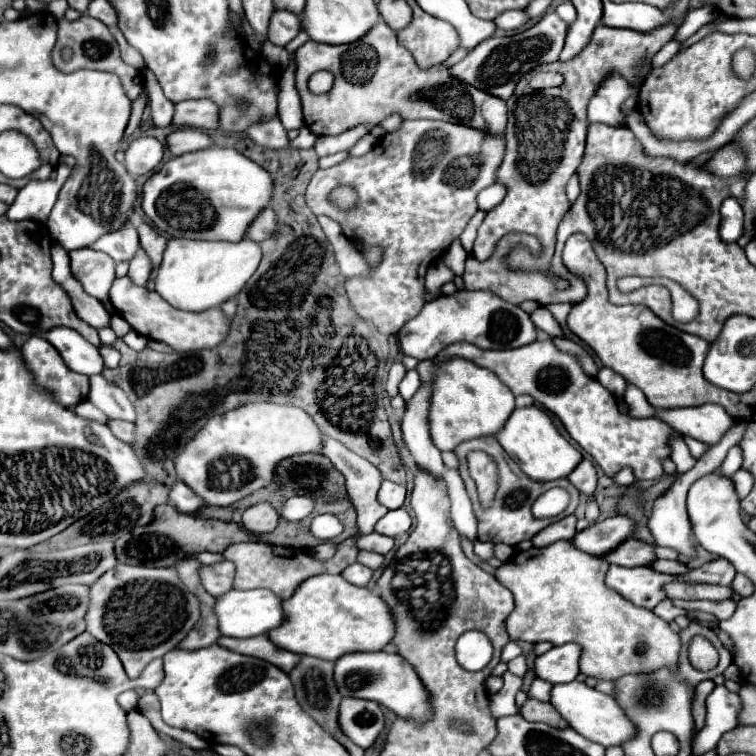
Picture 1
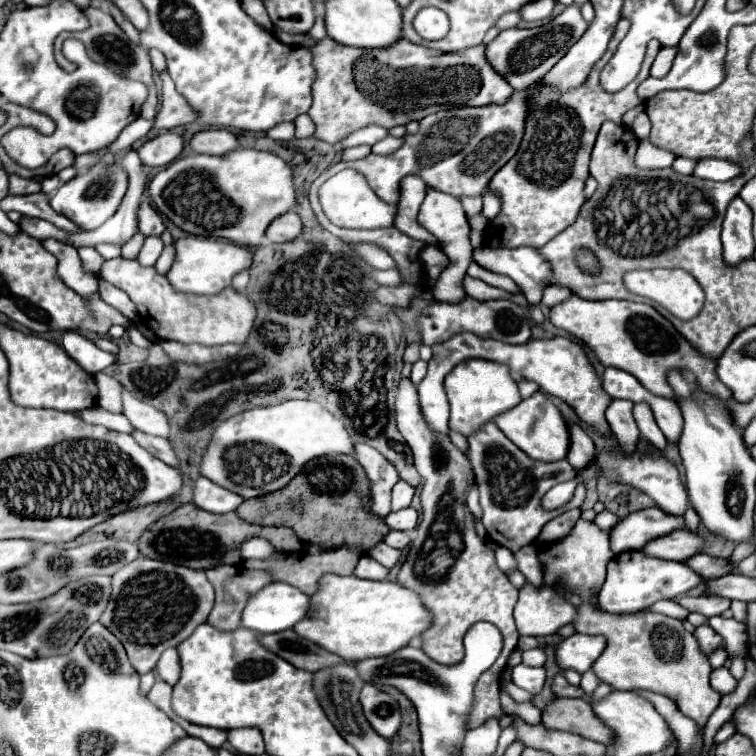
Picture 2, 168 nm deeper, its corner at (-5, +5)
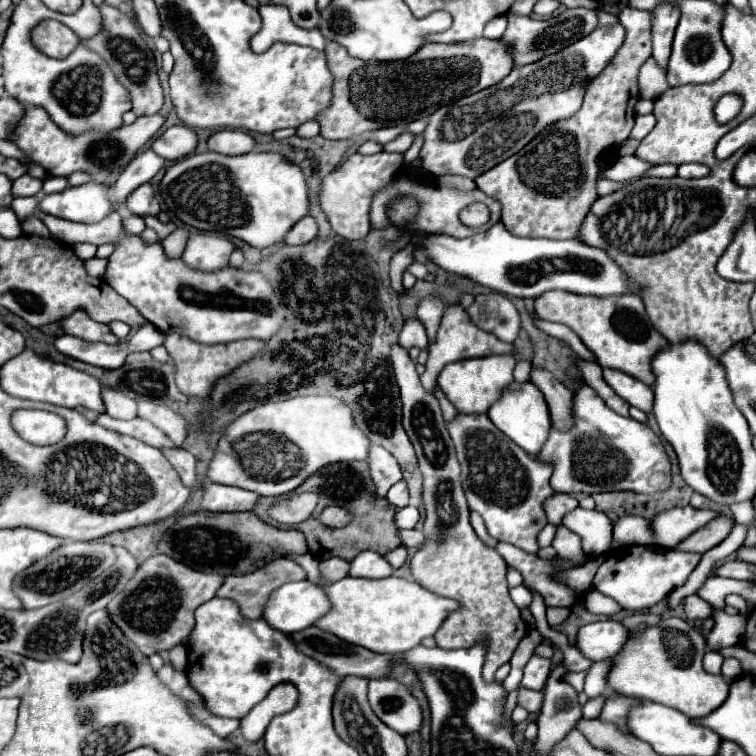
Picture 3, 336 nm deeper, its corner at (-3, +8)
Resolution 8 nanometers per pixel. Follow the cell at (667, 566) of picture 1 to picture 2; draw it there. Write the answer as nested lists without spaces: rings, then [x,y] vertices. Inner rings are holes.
[[[694,554],[692,558],[686,560],[686,564],[688,564],[694,572],[698,572],[700,576],[704,576],[706,580],[734,572],[732,566],[728,564],[728,560],[724,562],[724,560],[720,560],[720,558],[712,558],[712,556],[708,556],[708,554]]]

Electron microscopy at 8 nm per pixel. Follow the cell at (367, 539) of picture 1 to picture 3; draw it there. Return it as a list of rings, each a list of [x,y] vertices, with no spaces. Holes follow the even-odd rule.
[[[410,529],[410,531],[400,531],[402,535],[402,545],[404,547],[420,547],[424,543],[424,533],[418,529]]]

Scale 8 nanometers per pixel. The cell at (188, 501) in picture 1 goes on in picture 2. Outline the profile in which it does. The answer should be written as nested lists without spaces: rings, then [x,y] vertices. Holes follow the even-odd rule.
[[[200,476],[196,480],[196,486],[194,486],[194,496],[192,496],[192,502],[206,510],[206,512],[212,512],[212,514],[224,514],[224,512],[232,512],[236,510],[244,498],[240,498],[238,494],[226,490],[226,488],[220,488],[218,484],[210,482],[208,478]]]

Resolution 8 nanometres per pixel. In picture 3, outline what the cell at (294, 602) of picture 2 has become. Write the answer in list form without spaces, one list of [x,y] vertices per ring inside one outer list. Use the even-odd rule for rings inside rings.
[[[310,581],[286,583],[274,591],[266,603],[264,619],[278,631],[288,635],[312,627],[322,615],[332,609],[324,591]]]

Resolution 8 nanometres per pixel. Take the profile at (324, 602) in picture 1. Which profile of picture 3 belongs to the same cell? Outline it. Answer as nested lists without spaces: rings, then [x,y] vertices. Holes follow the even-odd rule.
[[[344,577],[342,581],[326,587],[326,593],[332,601],[332,611],[324,615],[316,627],[374,653],[392,655],[410,651],[420,645],[424,637],[432,637],[442,621],[460,607],[456,599],[434,595],[420,583],[400,577],[386,577],[378,581]]]

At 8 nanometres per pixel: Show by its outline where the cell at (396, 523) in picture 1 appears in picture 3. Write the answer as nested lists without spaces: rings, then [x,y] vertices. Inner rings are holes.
[[[404,507],[396,511],[396,525],[398,529],[414,529],[420,519],[420,513],[416,507]]]

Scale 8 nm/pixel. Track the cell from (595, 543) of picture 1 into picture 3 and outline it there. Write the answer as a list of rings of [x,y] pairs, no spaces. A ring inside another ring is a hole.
[[[690,505],[678,507],[656,515],[652,521],[652,531],[660,547],[674,549],[678,543],[682,543],[694,531],[702,529],[714,517],[718,517],[718,513],[712,509],[694,509]]]

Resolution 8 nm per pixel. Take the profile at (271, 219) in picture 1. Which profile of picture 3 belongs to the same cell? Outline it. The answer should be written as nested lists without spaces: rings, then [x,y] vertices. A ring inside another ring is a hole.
[[[304,217],[286,235],[286,245],[304,245],[304,243],[310,243],[316,235],[318,235],[316,219],[314,217]]]

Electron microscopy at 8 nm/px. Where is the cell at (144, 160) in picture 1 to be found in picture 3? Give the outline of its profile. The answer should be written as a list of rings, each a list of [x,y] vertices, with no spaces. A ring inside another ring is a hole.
[[[178,125],[178,127],[170,127],[166,129],[154,143],[152,143],[152,149],[168,159],[168,161],[178,161],[178,159],[184,159],[186,155],[194,153],[198,145],[198,137],[196,133],[186,127],[186,125]]]

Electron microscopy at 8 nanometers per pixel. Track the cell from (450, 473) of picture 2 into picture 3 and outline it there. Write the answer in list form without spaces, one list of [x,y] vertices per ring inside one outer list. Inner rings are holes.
[[[394,345],[390,349],[390,359],[402,393],[402,425],[416,449],[420,471],[424,475],[426,521],[422,531],[426,533],[428,541],[412,557],[410,571],[414,581],[418,581],[422,587],[462,603],[462,607],[454,611],[434,635],[438,647],[468,649],[472,645],[484,643],[490,647],[490,661],[486,661],[486,681],[494,681],[496,669],[510,661],[520,639],[528,633],[528,625],[510,599],[506,585],[506,561],[496,553],[496,549],[486,547],[470,525],[470,509],[466,505],[460,483],[460,465],[456,459],[454,443],[442,419],[438,399],[422,387],[416,361],[410,359],[402,345]]]

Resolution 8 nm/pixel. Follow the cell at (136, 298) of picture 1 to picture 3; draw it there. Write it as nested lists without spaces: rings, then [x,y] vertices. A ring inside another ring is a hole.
[[[112,211],[102,221],[90,223],[90,225],[58,219],[58,217],[44,215],[44,213],[38,213],[38,217],[46,223],[46,227],[50,229],[54,239],[64,241],[68,245],[84,243],[84,241],[88,241],[92,245],[112,243],[114,253],[107,259],[104,275],[106,283],[110,283],[110,287],[118,295],[122,295],[130,305],[134,305],[162,333],[180,333],[198,343],[228,343],[228,341],[248,339],[248,337],[268,341],[282,329],[282,323],[286,321],[284,301],[280,299],[280,295],[272,289],[270,281],[260,271],[244,271],[244,269],[234,269],[230,265],[226,265],[218,271],[194,271],[192,267],[186,267],[186,263],[182,263],[182,259],[166,257],[162,243],[146,243],[140,235],[128,235],[122,227],[122,217],[116,211]]]

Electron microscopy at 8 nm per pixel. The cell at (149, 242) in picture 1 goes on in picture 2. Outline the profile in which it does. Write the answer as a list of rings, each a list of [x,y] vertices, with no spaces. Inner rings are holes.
[[[144,200],[144,202],[140,204],[138,218],[140,218],[138,230],[140,230],[144,236],[162,236],[162,232],[166,230],[160,214],[150,206],[148,200]]]

